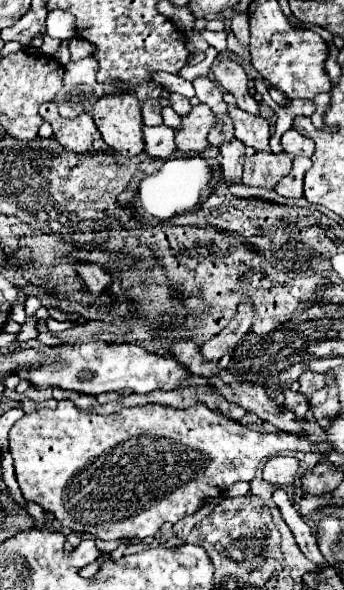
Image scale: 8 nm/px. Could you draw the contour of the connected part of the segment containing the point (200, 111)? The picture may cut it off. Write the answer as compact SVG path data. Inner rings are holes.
M194 105L188 115L182 115L182 127L176 129L176 147L180 151L204 151L208 147L208 131L214 123L216 115L208 105Z

